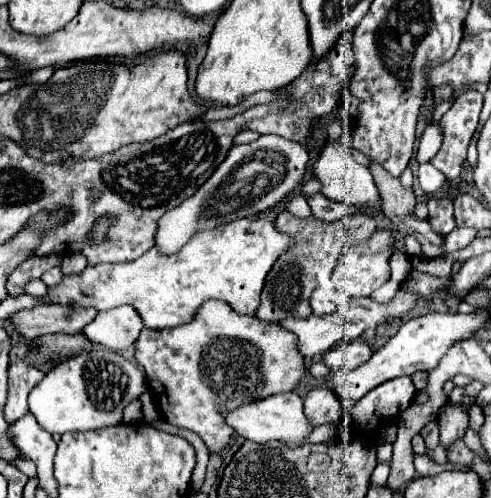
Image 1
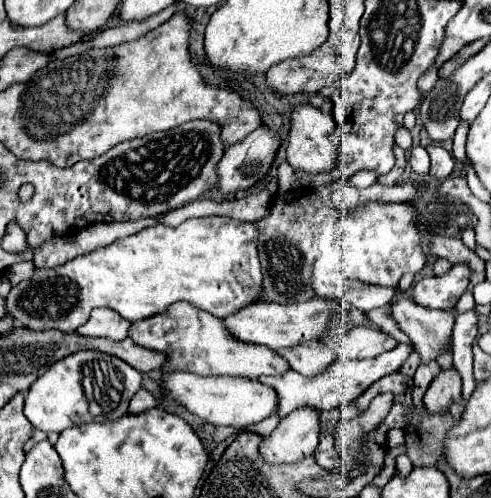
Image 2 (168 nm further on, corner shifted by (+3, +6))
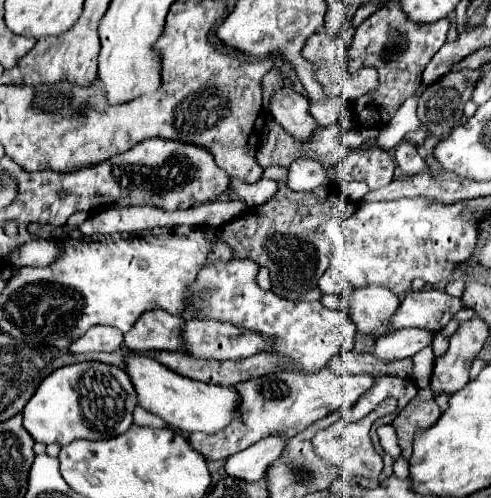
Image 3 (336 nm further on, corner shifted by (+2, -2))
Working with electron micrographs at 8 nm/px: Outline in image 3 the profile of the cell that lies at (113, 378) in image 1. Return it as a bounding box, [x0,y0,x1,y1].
[23,362,135,444]

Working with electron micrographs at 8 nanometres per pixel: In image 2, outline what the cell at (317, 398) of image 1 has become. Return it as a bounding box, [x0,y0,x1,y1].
[260,408,320,464]

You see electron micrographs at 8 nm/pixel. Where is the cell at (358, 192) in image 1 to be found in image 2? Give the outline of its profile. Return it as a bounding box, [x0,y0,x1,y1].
[288,106,340,174]

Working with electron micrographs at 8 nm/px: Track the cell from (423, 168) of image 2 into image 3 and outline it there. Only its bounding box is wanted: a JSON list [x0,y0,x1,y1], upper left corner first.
[395,142,425,176]

